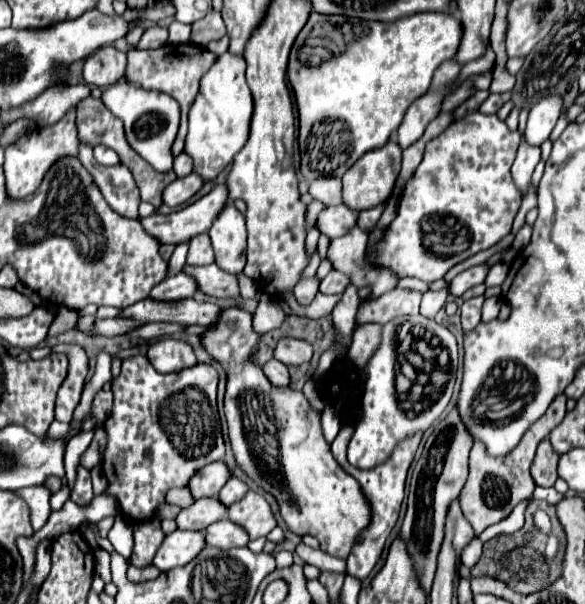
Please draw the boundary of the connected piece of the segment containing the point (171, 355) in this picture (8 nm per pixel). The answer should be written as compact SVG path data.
M164 339L148 349L148 359L158 373L178 373L196 365L192 347L184 341Z

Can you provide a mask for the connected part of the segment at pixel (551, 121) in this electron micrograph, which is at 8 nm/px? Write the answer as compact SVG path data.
M560 97L540 99L540 103L536 103L536 107L532 107L530 115L528 115L528 125L524 131L526 143L532 147L542 145L550 137L560 113L562 113Z

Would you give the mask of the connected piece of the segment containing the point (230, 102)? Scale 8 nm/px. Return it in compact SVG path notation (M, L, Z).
M220 55L210 71L200 81L200 93L188 113L188 135L184 153L194 161L194 173L204 181L212 181L226 165L232 163L234 155L244 147L248 139L248 123L252 117L252 95L244 79L246 63L238 55Z

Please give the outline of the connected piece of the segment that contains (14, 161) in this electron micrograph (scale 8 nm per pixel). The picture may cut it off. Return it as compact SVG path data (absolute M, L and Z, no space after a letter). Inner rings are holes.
M74 109L64 115L56 125L38 129L34 133L28 133L20 137L14 145L6 147L6 161L4 161L4 173L6 173L6 189L8 195L14 199L22 199L38 189L48 169L64 159L64 157L78 157L78 137L76 137L76 123L74 123Z

